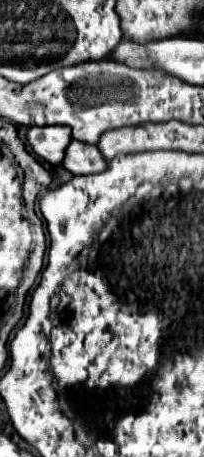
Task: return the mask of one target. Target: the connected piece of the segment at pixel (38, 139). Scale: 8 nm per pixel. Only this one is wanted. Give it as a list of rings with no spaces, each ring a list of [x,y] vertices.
[[[29,127],[27,141],[31,149],[51,165],[59,165],[65,155],[67,143],[71,143],[69,127]]]

